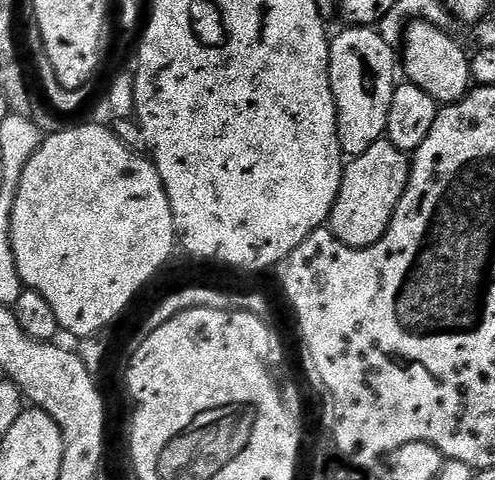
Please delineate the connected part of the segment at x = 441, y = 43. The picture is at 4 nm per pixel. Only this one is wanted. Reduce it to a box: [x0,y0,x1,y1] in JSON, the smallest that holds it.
[402,20,473,106]

